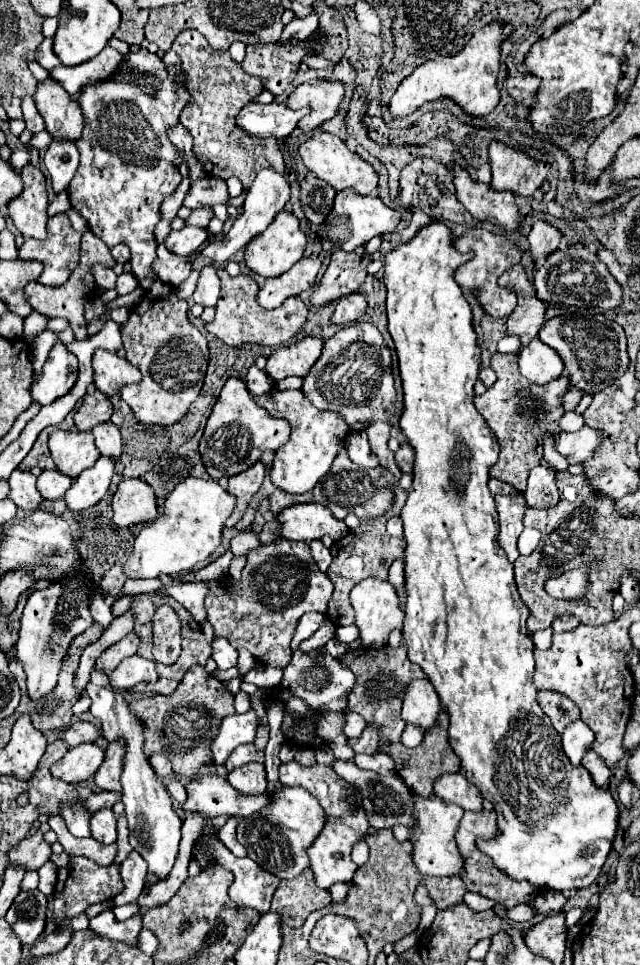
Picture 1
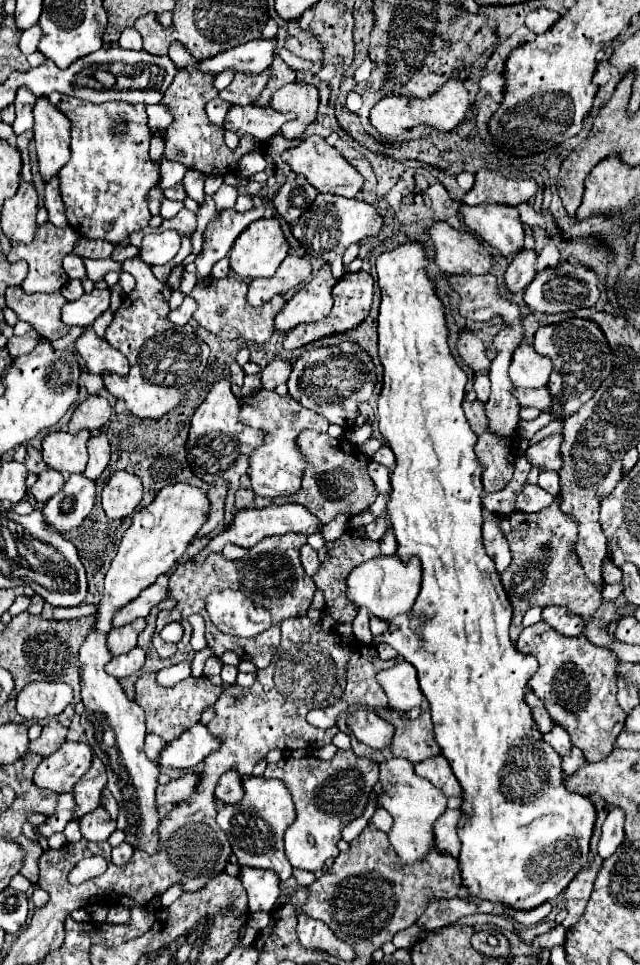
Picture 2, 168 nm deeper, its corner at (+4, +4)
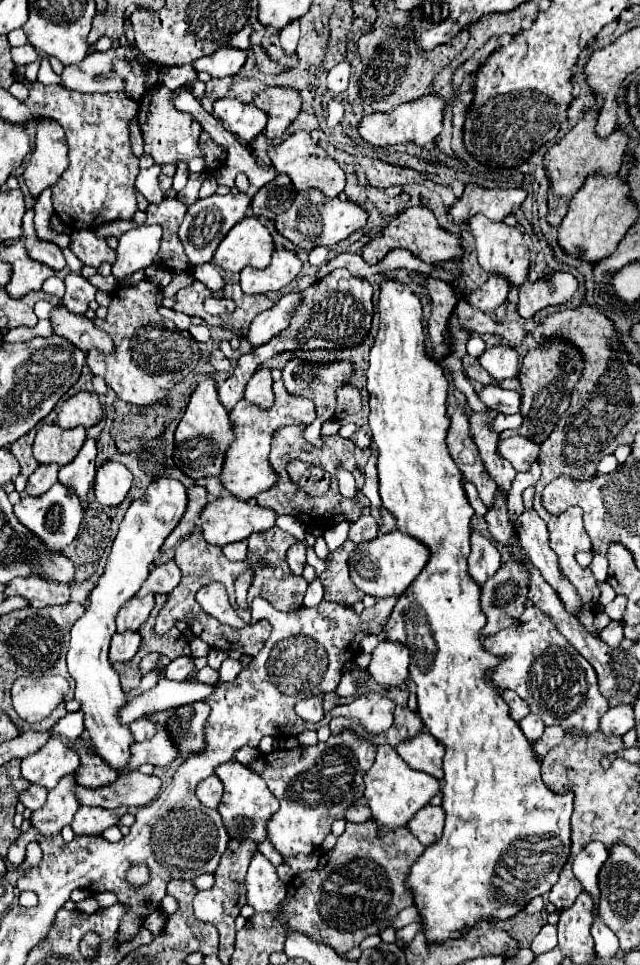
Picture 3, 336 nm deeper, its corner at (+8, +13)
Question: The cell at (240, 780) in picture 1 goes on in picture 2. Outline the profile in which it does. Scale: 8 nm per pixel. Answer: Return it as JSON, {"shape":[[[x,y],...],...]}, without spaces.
{"shape":[[[229,770],[221,776],[221,780],[217,782],[217,788],[215,788],[215,796],[225,802],[225,804],[237,804],[241,802],[245,790],[243,790],[243,776],[235,770]]]}

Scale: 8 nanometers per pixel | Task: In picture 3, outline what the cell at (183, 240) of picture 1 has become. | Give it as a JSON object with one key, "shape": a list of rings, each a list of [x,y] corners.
{"shape":[[[141,225],[127,231],[115,249],[117,259],[113,263],[113,277],[123,281],[131,277],[135,271],[145,269],[153,263],[153,257],[159,251],[161,243],[161,227],[157,225]]]}

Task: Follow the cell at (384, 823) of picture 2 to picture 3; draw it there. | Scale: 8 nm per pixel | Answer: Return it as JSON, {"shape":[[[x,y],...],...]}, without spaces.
{"shape":[[[361,797],[359,801],[355,801],[347,811],[345,811],[345,821],[355,821],[355,823],[363,823],[371,819],[371,809],[367,805],[367,801]]]}

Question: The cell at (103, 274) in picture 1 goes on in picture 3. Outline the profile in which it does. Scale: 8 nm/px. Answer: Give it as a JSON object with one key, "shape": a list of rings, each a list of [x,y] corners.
{"shape":[[[29,209],[23,217],[23,241],[25,241],[25,249],[27,249],[27,255],[33,259],[33,261],[39,261],[39,263],[46,264],[54,270],[61,270],[66,266],[65,257],[61,253],[61,249],[55,245],[55,243],[47,243],[47,241],[37,241],[35,237],[35,229],[31,227],[31,221],[33,221],[33,209]]]}

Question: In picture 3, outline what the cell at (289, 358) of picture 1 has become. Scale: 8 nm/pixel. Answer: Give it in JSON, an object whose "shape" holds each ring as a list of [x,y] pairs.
{"shape":[[[257,369],[251,381],[245,387],[245,401],[261,407],[261,409],[271,409],[273,405],[273,391],[271,391],[273,379],[269,369]]]}

